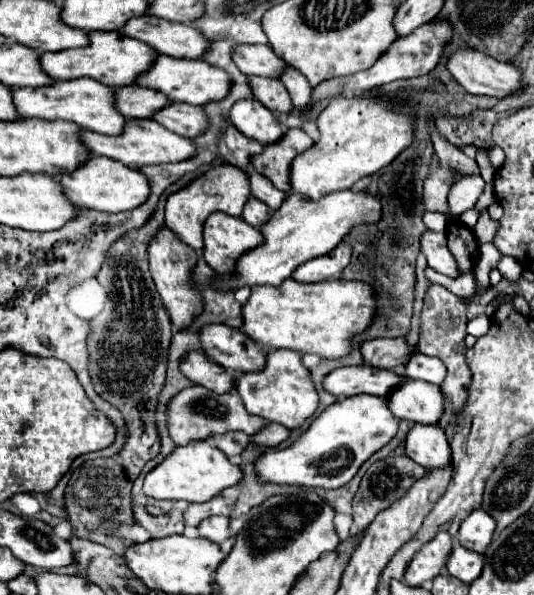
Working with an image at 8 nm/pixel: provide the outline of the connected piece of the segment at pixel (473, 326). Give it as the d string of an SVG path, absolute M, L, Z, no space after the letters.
M477 315L467 323L467 333L473 337L483 337L489 331L489 317L487 315Z

